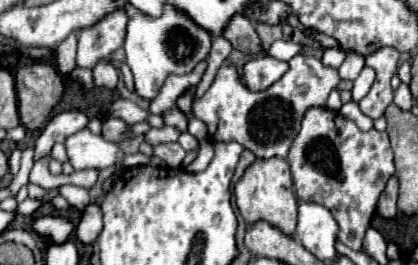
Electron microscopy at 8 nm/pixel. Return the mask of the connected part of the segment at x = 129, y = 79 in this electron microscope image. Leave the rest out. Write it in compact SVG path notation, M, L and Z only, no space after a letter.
M110 59L110 63L112 63L112 65L114 65L114 67L116 67L116 69L118 69L123 75L123 80L127 89L134 93L135 89L134 89L133 75L128 65L126 63L120 63L118 61L114 61L114 59Z

